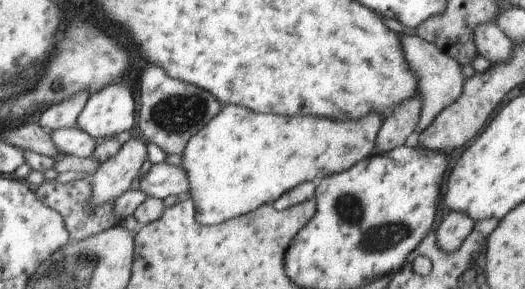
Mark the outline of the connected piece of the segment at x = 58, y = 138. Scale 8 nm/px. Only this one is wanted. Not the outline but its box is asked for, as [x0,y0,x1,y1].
[51,126,97,158]

